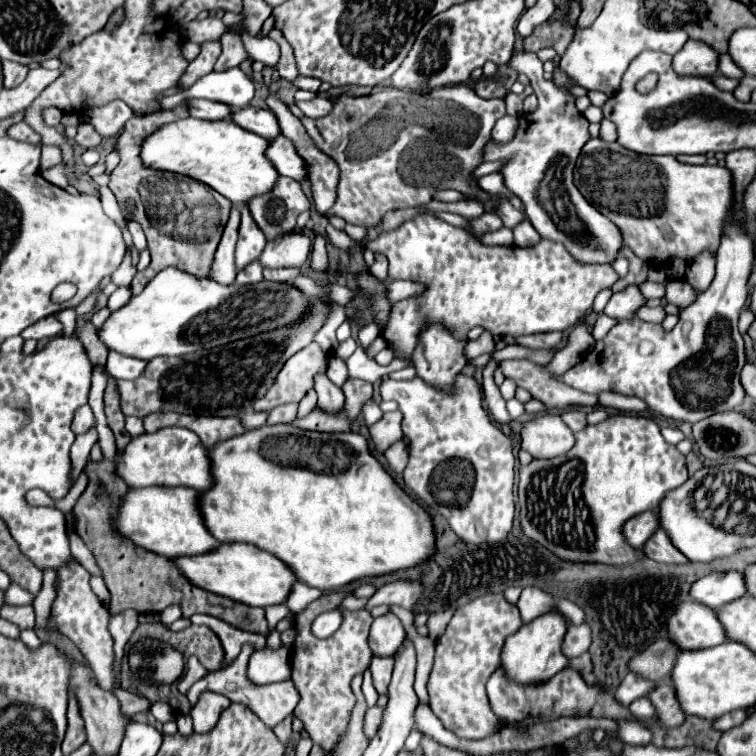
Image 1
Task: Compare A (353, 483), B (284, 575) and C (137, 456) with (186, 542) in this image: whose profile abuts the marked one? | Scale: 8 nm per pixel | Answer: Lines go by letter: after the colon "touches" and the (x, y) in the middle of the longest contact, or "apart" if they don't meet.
A: touches (205, 522)
B: touches (198, 554)
C: touches (168, 486)

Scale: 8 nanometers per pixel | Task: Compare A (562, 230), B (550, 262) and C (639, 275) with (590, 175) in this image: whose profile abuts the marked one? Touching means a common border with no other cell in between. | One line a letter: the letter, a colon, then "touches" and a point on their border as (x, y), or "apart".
A: touches (587, 200)
B: apart
C: touches (636, 255)

